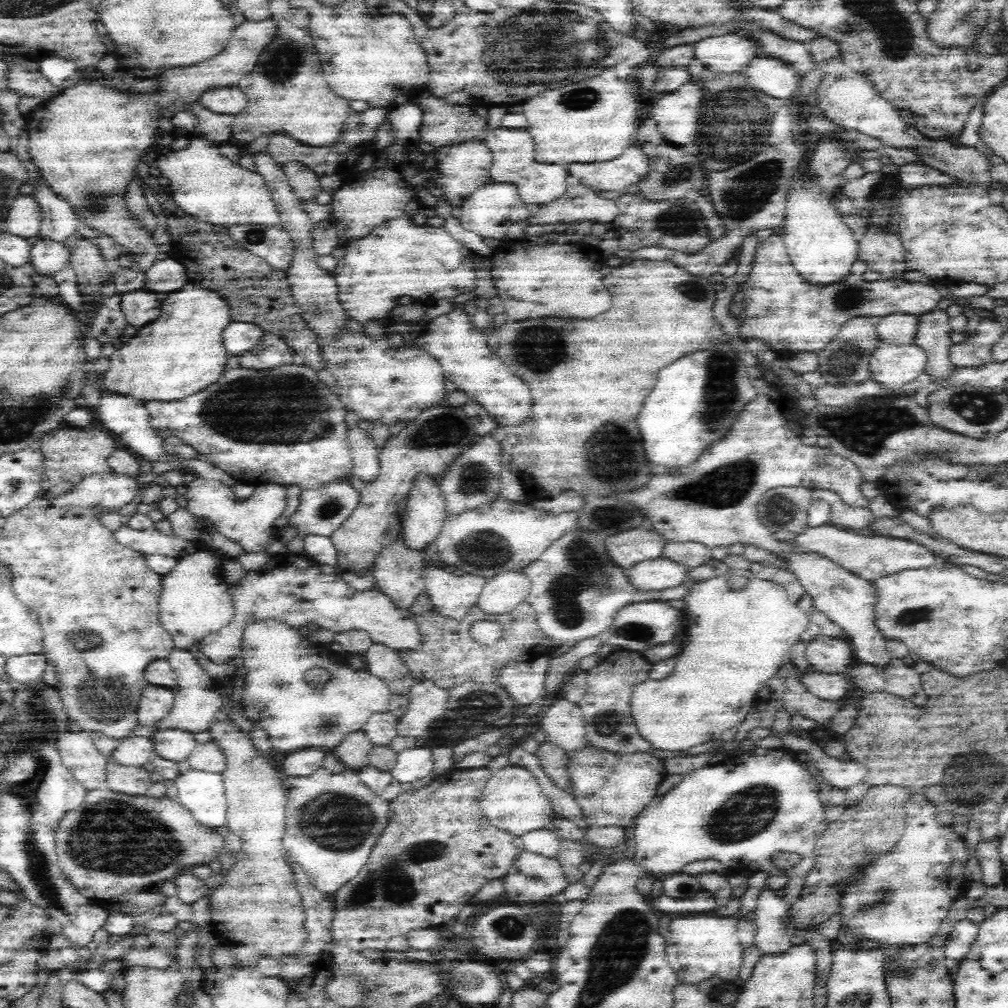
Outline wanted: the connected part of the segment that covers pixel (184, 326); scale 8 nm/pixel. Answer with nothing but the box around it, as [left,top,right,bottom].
[102,284,233,402]

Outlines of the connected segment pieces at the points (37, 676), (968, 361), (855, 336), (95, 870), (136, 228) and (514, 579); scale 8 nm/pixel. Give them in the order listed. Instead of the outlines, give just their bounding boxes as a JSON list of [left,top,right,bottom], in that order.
[[6,654,47,684],[950,318,1003,368],[817,317,880,386],[55,788,228,901],[23,18,278,272],[476,571,530,615]]

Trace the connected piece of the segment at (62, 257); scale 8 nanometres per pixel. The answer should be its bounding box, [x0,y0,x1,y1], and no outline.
[30,239,69,275]

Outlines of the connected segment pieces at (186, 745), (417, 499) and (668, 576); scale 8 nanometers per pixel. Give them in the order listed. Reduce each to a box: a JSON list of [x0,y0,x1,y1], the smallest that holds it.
[[150,729,197,762],[401,474,447,551],[626,557,691,591]]

